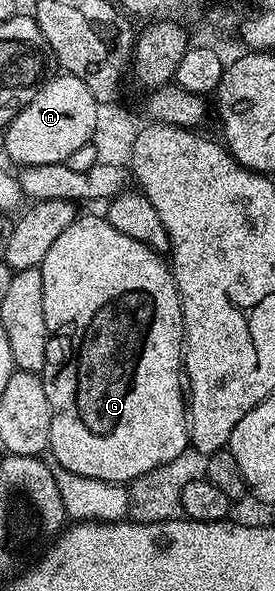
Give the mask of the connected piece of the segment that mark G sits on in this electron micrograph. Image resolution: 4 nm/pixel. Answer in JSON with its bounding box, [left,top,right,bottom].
[38,214,189,485]

